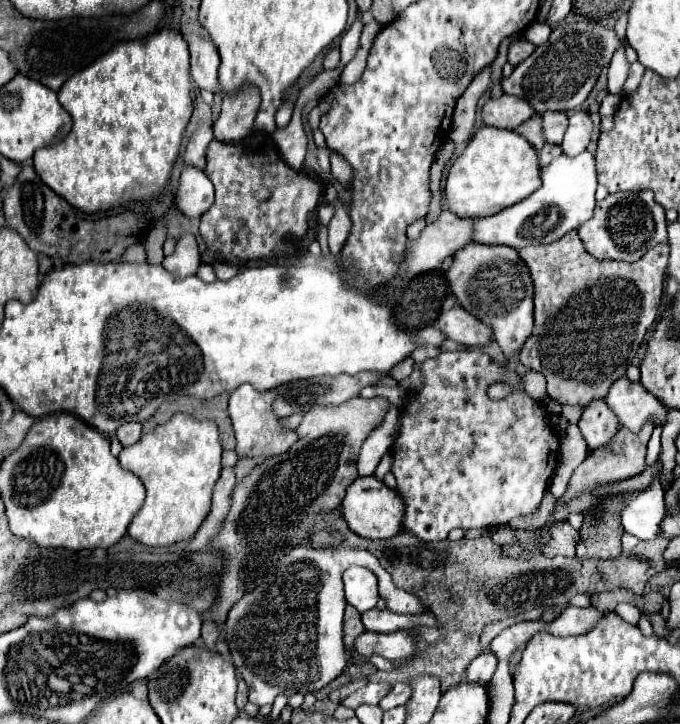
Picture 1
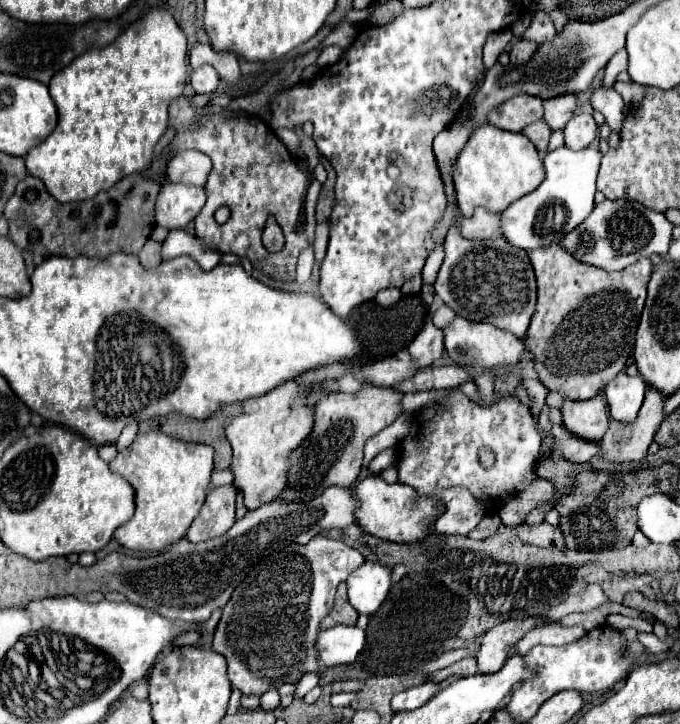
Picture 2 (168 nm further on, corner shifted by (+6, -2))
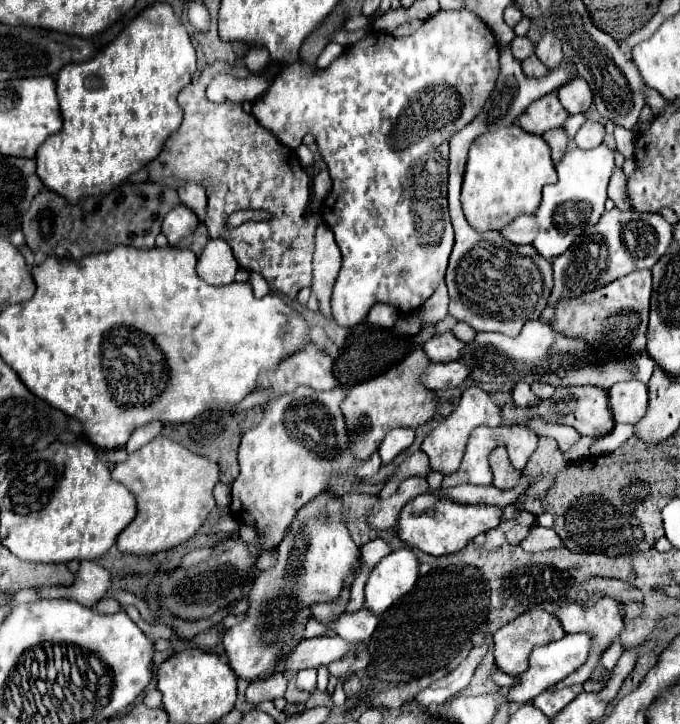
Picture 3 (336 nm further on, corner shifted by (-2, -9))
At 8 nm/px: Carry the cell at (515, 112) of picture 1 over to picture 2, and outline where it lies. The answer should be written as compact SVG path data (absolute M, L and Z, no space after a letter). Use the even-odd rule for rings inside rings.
M519 94L501 104L495 112L491 112L489 124L509 132L521 132L525 126L541 118L543 118L543 100L539 96Z

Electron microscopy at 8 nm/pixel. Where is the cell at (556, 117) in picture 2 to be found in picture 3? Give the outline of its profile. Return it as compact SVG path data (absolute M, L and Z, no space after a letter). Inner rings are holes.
M575 77L571 83L561 87L561 91L557 91L557 95L569 115L587 113L589 105L593 103L593 93L591 93L589 85L585 83L585 79L581 79L581 77Z

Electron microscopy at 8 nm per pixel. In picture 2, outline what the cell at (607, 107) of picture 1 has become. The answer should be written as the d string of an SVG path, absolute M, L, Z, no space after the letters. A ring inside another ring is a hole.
M601 84L595 86L591 92L591 106L593 106L593 110L597 110L605 116L605 120L613 132L621 130L627 106L625 106L621 94L617 94L613 86L611 88L605 88Z

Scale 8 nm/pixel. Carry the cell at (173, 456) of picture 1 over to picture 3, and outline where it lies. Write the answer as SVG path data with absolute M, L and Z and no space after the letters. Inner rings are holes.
M161 435L131 453L125 463L115 465L111 475L137 499L137 517L117 539L117 547L123 553L155 555L185 543L199 531L205 517L215 507L213 487L219 481L217 463L195 455L187 447Z

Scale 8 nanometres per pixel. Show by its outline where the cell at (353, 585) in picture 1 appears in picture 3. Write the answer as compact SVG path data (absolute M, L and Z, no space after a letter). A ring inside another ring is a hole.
M409 547L389 553L375 565L367 579L365 609L373 615L385 613L397 599L413 589L417 575L419 563Z

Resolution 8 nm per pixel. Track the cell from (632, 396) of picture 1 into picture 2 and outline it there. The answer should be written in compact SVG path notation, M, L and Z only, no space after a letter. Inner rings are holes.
M625 372L617 374L605 386L605 398L613 420L633 422L645 396L647 384L641 376L629 376Z

